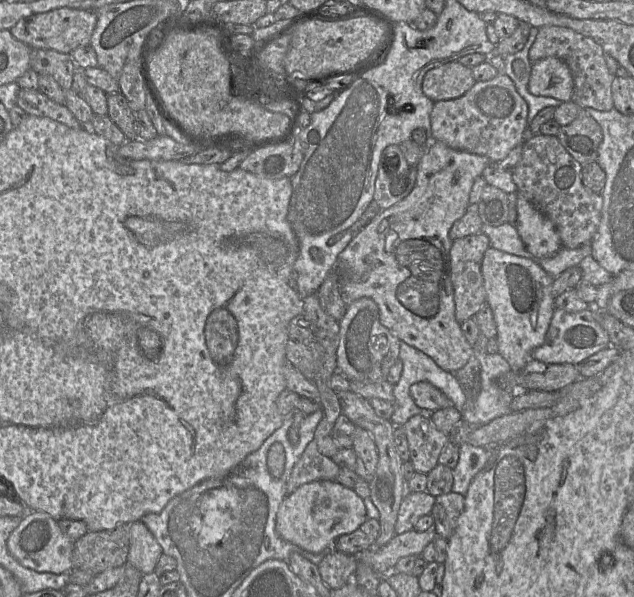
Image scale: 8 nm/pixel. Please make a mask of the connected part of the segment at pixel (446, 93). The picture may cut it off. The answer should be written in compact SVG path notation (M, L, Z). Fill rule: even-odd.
M453 61L427 71L422 91L433 102L452 100L463 96L475 83L471 68Z

